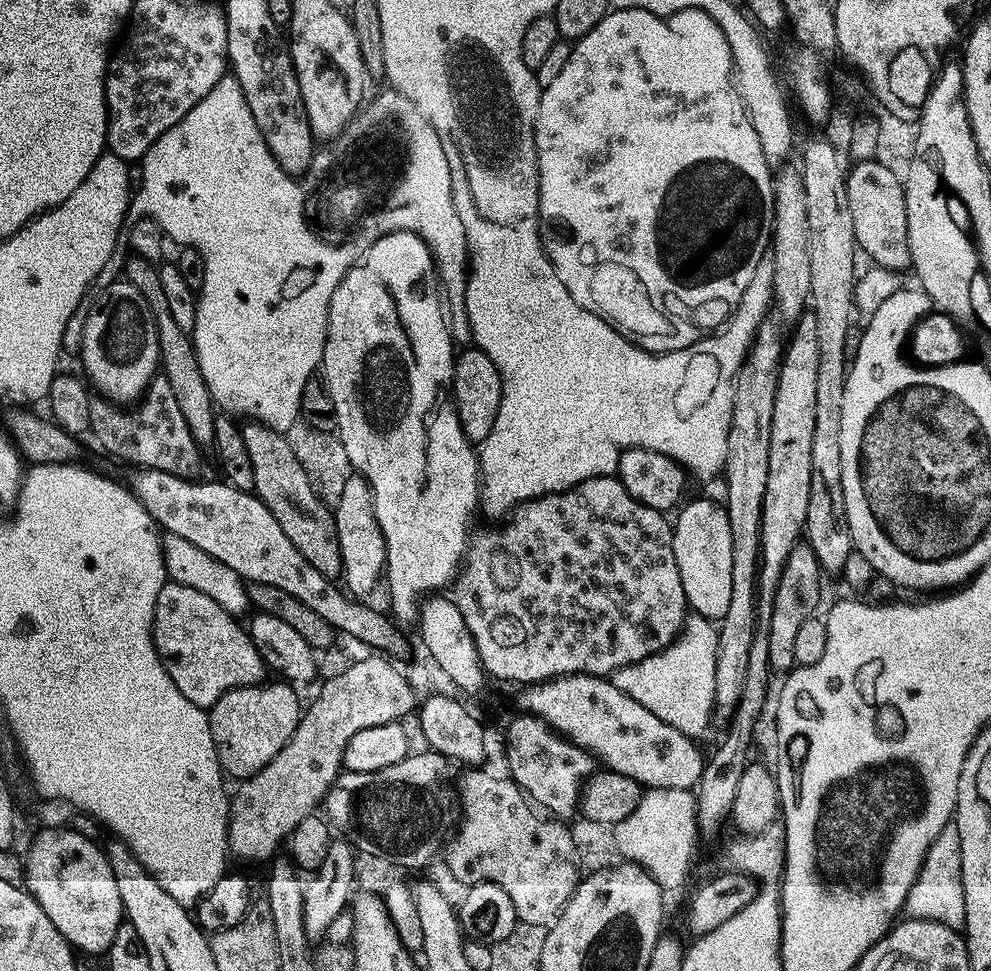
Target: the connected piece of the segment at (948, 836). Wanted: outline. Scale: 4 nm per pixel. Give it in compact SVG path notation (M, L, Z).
M954 826L944 828L942 834L938 834L938 838L930 846L919 878L908 895L904 912L909 919L938 922L947 928L960 930L967 925L962 842Z

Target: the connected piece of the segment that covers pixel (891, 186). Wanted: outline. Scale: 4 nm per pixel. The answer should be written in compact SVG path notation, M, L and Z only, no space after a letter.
M861 161L848 176L847 194L854 220L856 240L861 253L872 260L879 268L890 269L892 272L903 273L913 265L909 244L908 207L906 206L904 184L896 179L894 173L884 168L878 161Z

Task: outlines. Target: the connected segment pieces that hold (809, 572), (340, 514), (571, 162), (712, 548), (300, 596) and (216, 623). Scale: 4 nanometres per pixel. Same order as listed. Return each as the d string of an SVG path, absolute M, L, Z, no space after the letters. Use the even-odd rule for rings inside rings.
M801 542L796 545L786 562L786 570L782 574L782 580L778 586L778 594L774 602L774 618L770 622L770 662L773 673L788 674L797 667L794 658L794 645L798 639L798 633L806 622L817 615L816 612L822 605L822 589L820 590L819 558L815 551L807 543Z
M352 478L342 494L341 504L334 508L334 519L336 521L336 537L340 540L340 557L344 563L342 573L342 584L353 597L368 598L376 588L376 583L381 583L386 572L388 560L388 547L384 545L384 535L380 532L380 526L376 522L376 509L372 507L372 489L365 484L363 479Z
M642 9L609 11L592 33L575 41L573 48L576 49L569 54L560 76L546 84L540 98L540 113L536 123L543 244L562 286L586 311L603 317L620 332L637 341L653 340L661 344L665 353L693 348L705 334L715 333L727 325L732 315L739 310L742 298L746 298L750 282L754 282L765 265L776 223L774 168L766 160L758 132L737 92L730 43L713 22L707 25L708 32L702 33L696 44L687 40L682 33L675 32L670 25L667 19L660 19Z
M698 500L675 520L673 532L674 554L689 607L710 622L723 621L733 597L734 536L727 509L708 500Z
M136 468L131 472L126 479L127 487L165 533L174 533L192 542L251 585L268 585L290 594L337 633L354 638L372 648L371 651L396 660L409 654L410 644L401 632L403 629L391 617L364 605L367 603L350 599L333 581L319 574L286 537L274 514L258 496L226 482L192 484L193 481L185 477L166 474L165 471Z
M167 583L158 594L152 640L166 666L174 686L194 702L194 706L210 710L235 688L254 688L265 683L270 669L260 657L251 635L240 629L233 613L228 612L214 598L190 586Z

